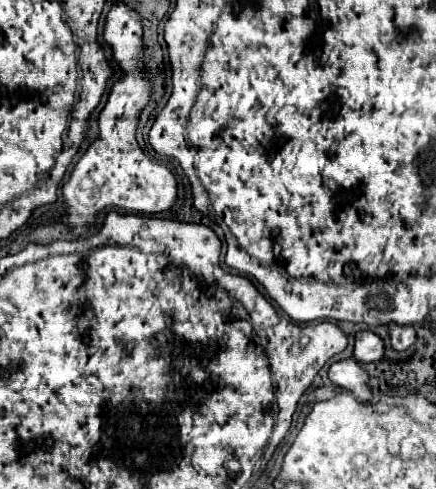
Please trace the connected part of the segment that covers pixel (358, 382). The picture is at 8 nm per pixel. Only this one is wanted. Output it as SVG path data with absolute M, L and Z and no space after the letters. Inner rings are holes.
M345 359L345 361L333 363L329 369L329 379L333 383L337 383L339 387L355 393L355 397L359 401L371 401L371 397L373 397L373 391L369 387L369 375L355 359Z

